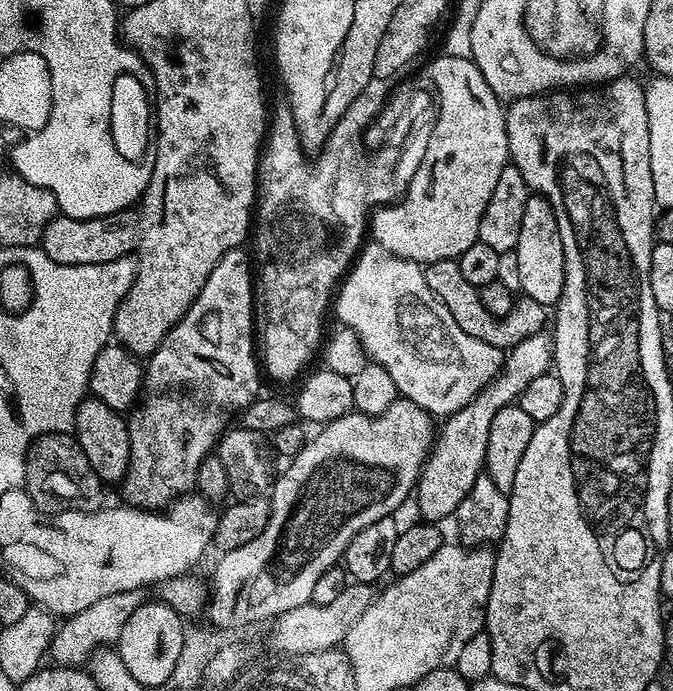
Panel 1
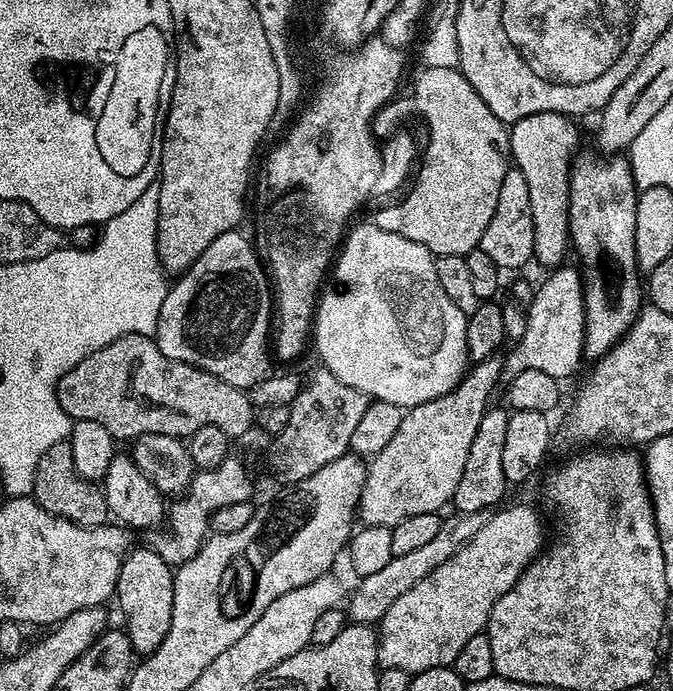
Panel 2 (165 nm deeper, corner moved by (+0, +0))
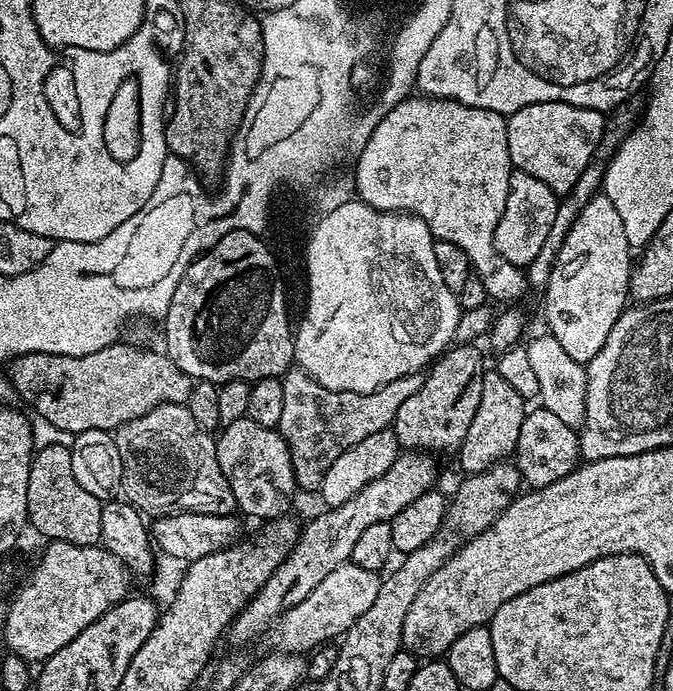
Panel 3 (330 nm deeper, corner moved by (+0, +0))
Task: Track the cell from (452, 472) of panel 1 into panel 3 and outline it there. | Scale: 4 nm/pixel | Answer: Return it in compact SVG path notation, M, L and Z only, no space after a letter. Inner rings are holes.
M603 194L590 198L590 202L582 206L578 218L574 218L566 240L562 242L562 250L558 250L556 255L554 270L550 270L550 282L542 290L547 331L580 364L587 365L594 358L594 354L602 350L606 338L610 338L610 330L614 330L614 322L618 322L629 303L634 267L633 252L634 249L626 242L626 230L622 226L618 210L614 210L614 202L610 202L610 198Z

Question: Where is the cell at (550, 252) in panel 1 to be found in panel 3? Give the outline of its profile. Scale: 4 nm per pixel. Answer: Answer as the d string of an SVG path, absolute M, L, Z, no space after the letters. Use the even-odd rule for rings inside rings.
M534 102L534 106L522 106L522 110L511 113L508 122L508 153L512 159L515 171L534 174L541 182L546 182L550 190L557 194L567 194L572 191L574 182L582 178L582 170L593 163L592 156L601 147L606 131L605 113L593 108L570 106L566 102Z

